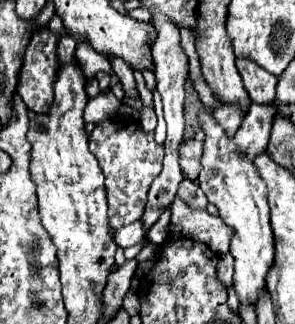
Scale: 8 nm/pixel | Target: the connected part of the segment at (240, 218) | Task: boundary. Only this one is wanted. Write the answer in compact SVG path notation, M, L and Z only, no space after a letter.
M204 108L198 114L200 128L204 132L204 152L200 170L200 188L208 202L218 208L220 218L234 234L230 242L230 254L234 256L234 290L242 304L256 304L260 292L266 288L264 276L274 262L274 236L270 228L270 206L266 198L266 184L260 180L254 162L236 148L234 140L226 136L224 128L214 120L212 112Z

